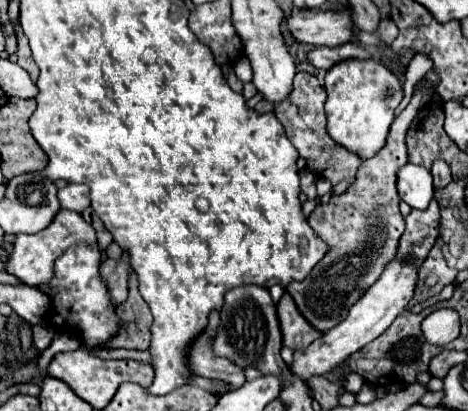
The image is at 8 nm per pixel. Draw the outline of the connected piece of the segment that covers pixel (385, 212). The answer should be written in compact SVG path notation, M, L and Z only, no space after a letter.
M429 71L425 79L427 87L415 89L411 103L393 121L385 149L373 159L361 163L355 183L351 183L345 193L333 195L327 205L319 205L309 215L309 225L325 241L327 253L323 261L311 269L309 277L303 281L291 281L291 285L287 285L287 293L295 299L303 317L323 333L347 317L349 307L381 277L387 263L395 257L399 237L405 230L404 218L399 210L397 171L407 163L407 129L415 113L425 105L425 101L431 99L431 87L437 81L433 71Z

